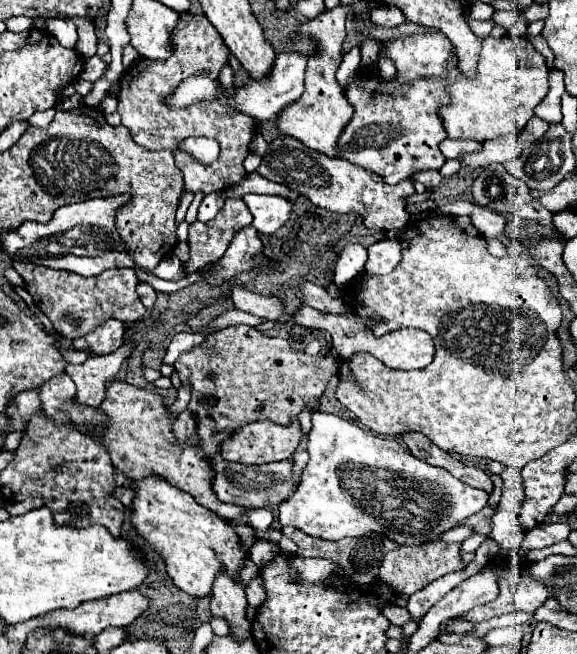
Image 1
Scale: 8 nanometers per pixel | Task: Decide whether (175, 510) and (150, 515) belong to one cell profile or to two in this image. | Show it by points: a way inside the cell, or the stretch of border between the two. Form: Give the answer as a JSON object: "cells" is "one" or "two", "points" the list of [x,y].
{"cells":"one","points":[[162,516]]}

